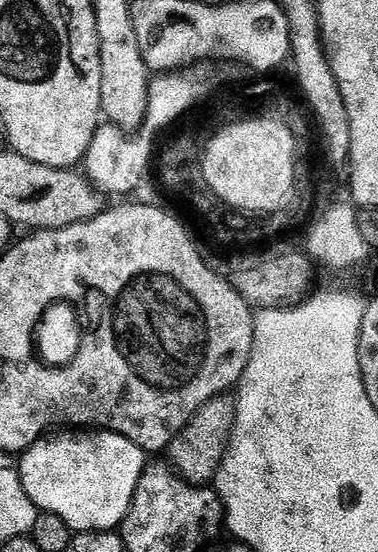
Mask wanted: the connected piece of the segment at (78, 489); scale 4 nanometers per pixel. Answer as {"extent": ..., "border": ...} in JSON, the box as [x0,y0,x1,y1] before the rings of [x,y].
{"extent":[17,430,148,532],"border":[[[63,430],[39,439],[22,453],[17,471],[24,484],[25,493],[32,499],[39,512],[57,514],[75,532],[110,532],[122,525],[125,514],[133,502],[137,482],[148,463],[148,457],[142,448],[116,432]]]}

